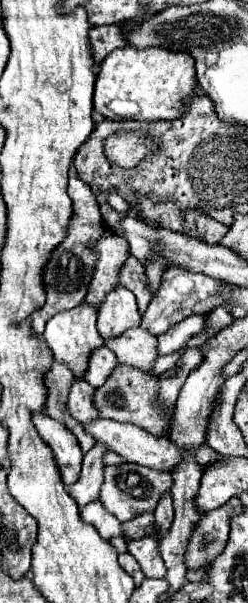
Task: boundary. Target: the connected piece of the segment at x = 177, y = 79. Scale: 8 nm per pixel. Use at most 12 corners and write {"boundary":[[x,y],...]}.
{"boundary":[[162,47],[112,51],[94,109],[110,121],[182,115],[194,59]]}

